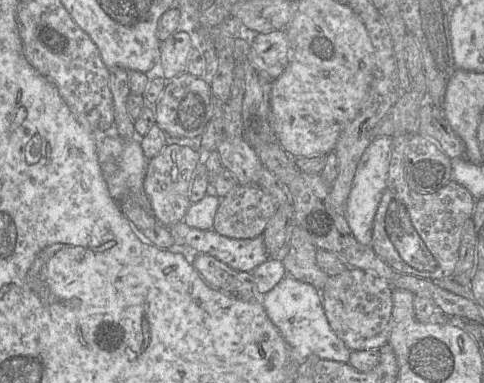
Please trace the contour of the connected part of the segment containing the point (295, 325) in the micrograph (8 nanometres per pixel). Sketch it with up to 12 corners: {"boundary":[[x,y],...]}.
{"boundary":[[286,275],[259,297],[294,355],[349,363],[321,291]]}

